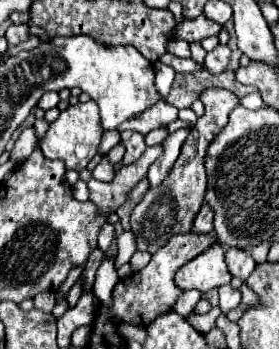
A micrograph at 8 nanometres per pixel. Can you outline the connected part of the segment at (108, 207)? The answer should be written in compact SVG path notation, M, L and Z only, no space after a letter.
M160 144L148 148L136 162L132 162L128 166L120 166L112 182L90 180L88 182L90 202L98 210L102 210L102 214L116 212L126 202L126 198L132 192L132 188L146 176L148 166L158 158L158 154L162 154L162 146Z

